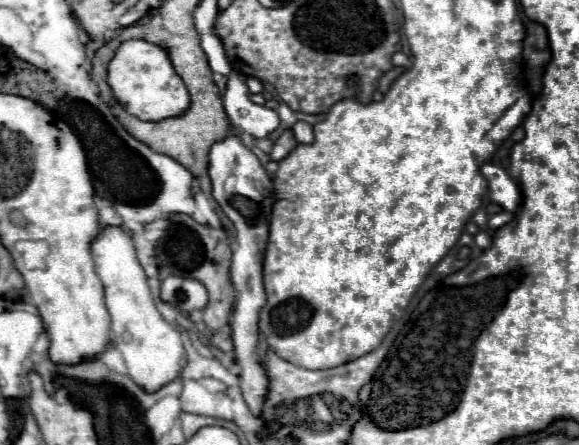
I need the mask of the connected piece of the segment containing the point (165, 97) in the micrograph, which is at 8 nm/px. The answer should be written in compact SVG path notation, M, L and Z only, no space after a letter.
M132 39L132 43L124 41L118 47L108 67L108 85L118 103L142 121L158 123L160 119L170 119L188 111L188 89L180 75L176 75L168 51L146 39Z

